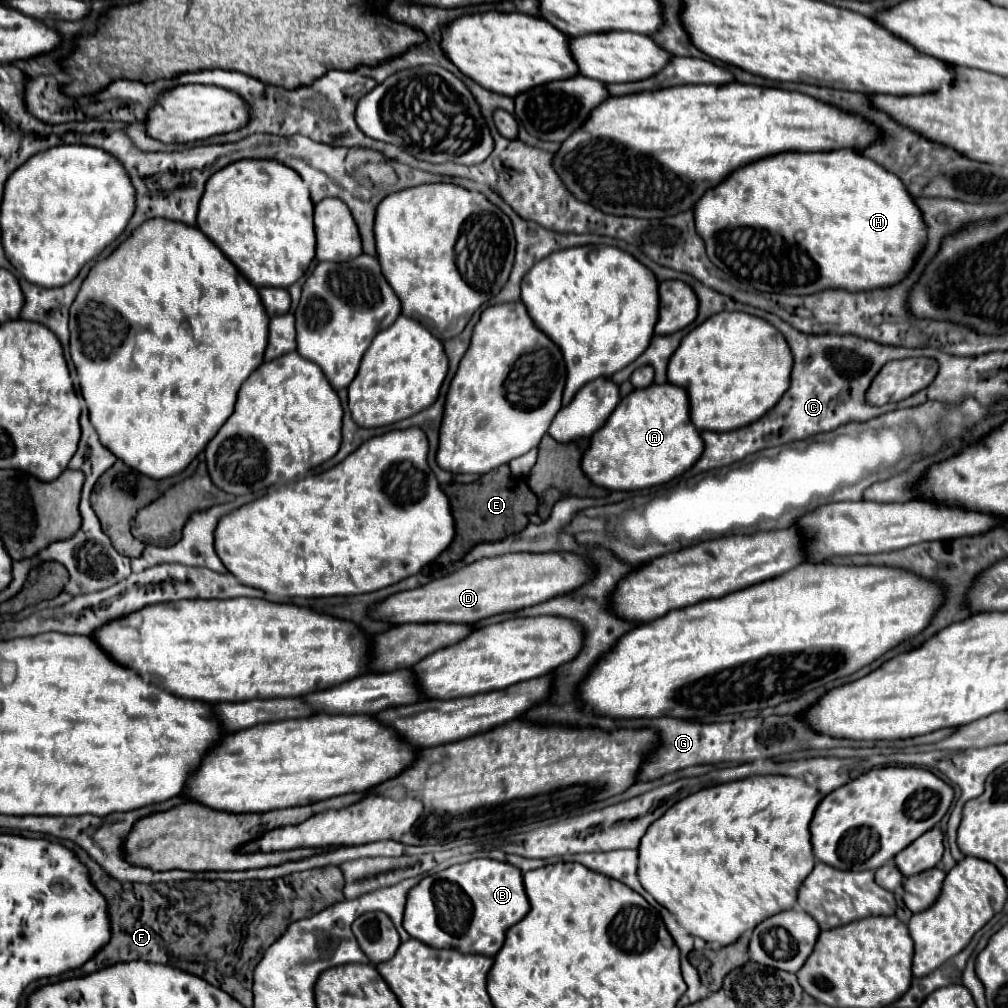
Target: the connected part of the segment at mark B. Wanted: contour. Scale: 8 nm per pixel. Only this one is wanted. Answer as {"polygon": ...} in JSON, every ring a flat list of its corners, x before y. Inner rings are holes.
{"polygon":[[474,859,462,865,452,865,436,875,424,877,408,895,404,927,414,937,432,947,454,947,462,953,478,953,494,957,504,945,506,931,526,917,530,911,528,897,524,893,524,881,518,867,494,859]]}

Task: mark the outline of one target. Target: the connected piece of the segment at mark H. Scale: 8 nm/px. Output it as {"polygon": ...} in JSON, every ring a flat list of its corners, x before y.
{"polygon":[[850,149,842,151,828,151,828,153,780,153,772,155,760,161,754,161,730,175,726,181,722,181,714,191,708,191,700,201,698,207,694,207,696,217,696,229,702,235,706,243,706,251,710,261,722,269,726,275,736,277,740,283,746,283,758,291,768,293,784,293,784,295,812,295,822,289,844,289,844,291,870,291,870,289,886,289,896,283,900,283,910,269,914,267,914,261,926,247,926,223,922,219,922,211,918,209,914,197,904,187,902,179,894,173,886,171,872,159,854,153]]}

